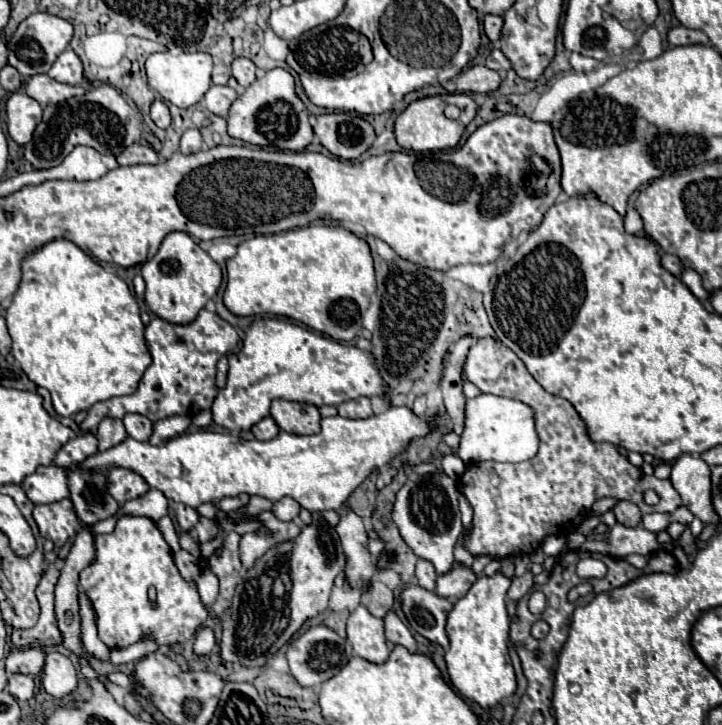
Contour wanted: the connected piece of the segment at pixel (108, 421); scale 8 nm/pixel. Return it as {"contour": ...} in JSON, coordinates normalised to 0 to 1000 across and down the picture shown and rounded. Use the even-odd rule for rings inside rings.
{"contour":[[[145,575],[145,578],[137,583],[134,606],[137,606],[137,622],[148,622],[148,619],[165,614],[168,608],[173,608],[173,606],[176,606],[176,594],[173,594],[173,589],[170,589],[170,581],[168,581],[168,578]]]}

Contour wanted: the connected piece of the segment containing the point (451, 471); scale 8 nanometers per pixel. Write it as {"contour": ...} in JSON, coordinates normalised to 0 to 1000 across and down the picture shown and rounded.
{"contour":[[[619,628],[614,633],[614,650],[625,658],[625,661],[636,661],[644,652],[644,639],[633,630],[633,628]]]}

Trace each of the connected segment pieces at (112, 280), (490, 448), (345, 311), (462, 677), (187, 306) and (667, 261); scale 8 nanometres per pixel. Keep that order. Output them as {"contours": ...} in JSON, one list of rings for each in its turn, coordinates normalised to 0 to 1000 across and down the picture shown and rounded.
{"contours":[[[[90,330],[71,332],[37,352],[29,371],[32,385],[7,437],[18,468],[15,490],[48,531],[62,534],[71,542],[79,572],[98,575],[109,567],[126,564],[137,553],[187,542],[193,523],[209,503],[209,490],[198,468],[190,415],[176,390],[145,374],[104,335]]],[[[663,545],[647,550],[644,561],[644,592],[636,611],[636,630],[652,641],[663,636],[702,636],[719,639],[733,636],[747,622],[747,600],[741,594],[741,570],[733,559],[716,550],[702,550],[691,545]]],[[[464,310],[422,312],[378,324],[356,324],[331,338],[328,352],[314,360],[312,423],[325,434],[392,434],[464,470],[486,470],[500,459],[500,440],[519,404],[519,371],[506,330]]],[[[694,793],[663,796],[644,823],[639,823],[622,851],[619,851],[619,876],[625,884],[622,898],[616,901],[619,928],[625,945],[644,964],[658,967],[663,975],[677,978],[691,972],[697,964],[705,964],[716,953],[716,937],[705,906],[705,848],[699,840],[702,812],[708,799]]],[[[242,319],[226,330],[217,352],[195,366],[195,382],[201,385],[204,423],[231,446],[259,448],[301,404],[306,393],[306,368],[259,321]]],[[[913,346],[913,352],[916,352],[916,368],[921,368],[927,377],[932,377],[932,379],[943,382],[943,366],[940,366],[940,354],[929,354],[929,352],[918,349],[918,346]]]]}

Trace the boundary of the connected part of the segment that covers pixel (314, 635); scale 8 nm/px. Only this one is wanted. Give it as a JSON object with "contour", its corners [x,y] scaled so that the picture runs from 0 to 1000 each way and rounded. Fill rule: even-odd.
{"contour":[[[447,862],[428,865],[422,873],[417,873],[411,881],[406,881],[398,890],[398,909],[400,909],[403,928],[411,937],[411,942],[420,948],[442,948],[447,939],[470,928],[470,923],[475,923],[475,917],[481,917],[486,906],[489,903],[486,903],[486,892],[481,881],[470,879],[461,868]]]}

